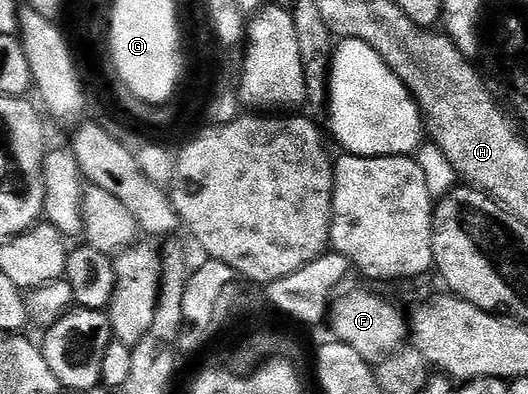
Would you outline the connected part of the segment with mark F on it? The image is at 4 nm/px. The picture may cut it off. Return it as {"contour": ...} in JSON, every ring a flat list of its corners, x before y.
{"contour":[[349,292,346,296,338,295,330,307,327,328,333,331,332,339,336,343,351,346,351,350,355,350,359,358,370,362,380,362,386,356,393,355,407,340,406,315,404,318,397,312,395,305,388,304,383,297,375,296,371,292]]}

